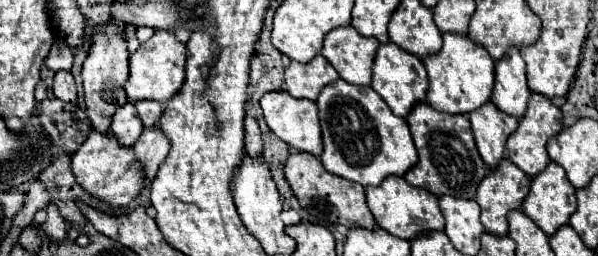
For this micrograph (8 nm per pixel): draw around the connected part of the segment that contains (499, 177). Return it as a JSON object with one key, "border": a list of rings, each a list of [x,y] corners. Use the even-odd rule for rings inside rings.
{"border":[[[504,159],[498,169],[490,171],[484,177],[484,181],[480,183],[480,187],[476,191],[476,201],[482,207],[482,225],[484,225],[484,229],[488,233],[492,233],[492,235],[498,235],[498,237],[508,235],[508,219],[506,219],[506,215],[508,215],[508,211],[522,207],[522,201],[528,195],[528,191],[530,191],[530,177],[524,175],[522,169],[512,165],[512,161]]]}

